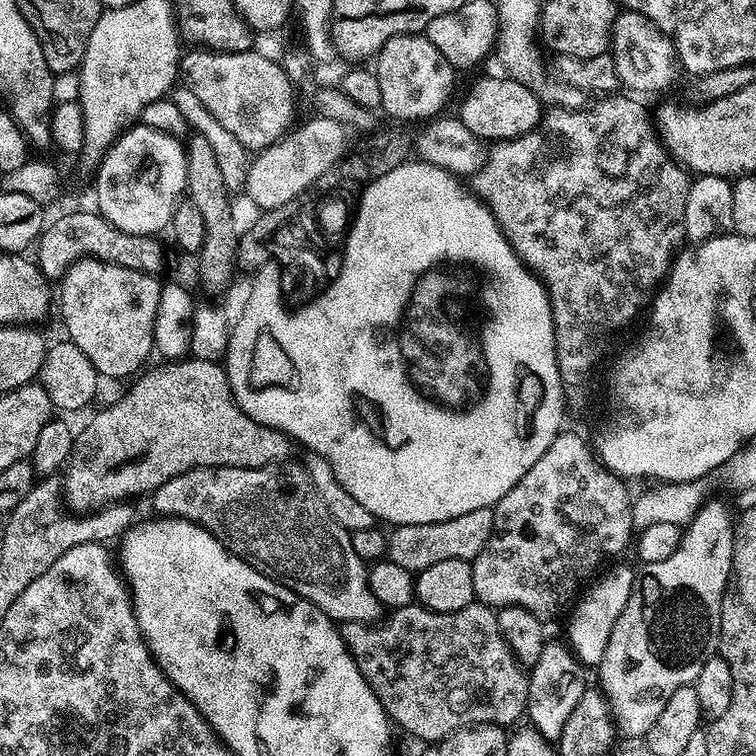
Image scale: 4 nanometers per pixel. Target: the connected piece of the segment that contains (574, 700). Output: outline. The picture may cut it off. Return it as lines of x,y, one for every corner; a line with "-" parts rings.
548,642
545,643
538,662
528,672
526,716
527,719
532,719
529,720
531,727
536,728
551,742
559,741
562,726
566,726
574,706
578,706
578,698
582,698
582,694
590,686
590,680
584,677
584,671
586,671
585,665
567,643

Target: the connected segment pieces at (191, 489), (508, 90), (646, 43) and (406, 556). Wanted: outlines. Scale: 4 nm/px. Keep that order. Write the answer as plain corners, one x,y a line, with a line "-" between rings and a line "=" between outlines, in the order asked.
195,468
170,478
170,482
156,489
154,496
160,499
160,508
164,511
161,513
202,525
238,558
257,568
262,575
297,592
305,600
311,600
332,620
353,620
366,625
379,621
382,605
368,588
367,571
358,566
351,533
341,524
334,523
324,499
307,479
287,484
284,480
272,480
270,473
268,470
259,473
261,484
243,484
239,468
=
503,74
484,76
468,88
464,101
460,104
458,118
482,142
512,140
526,132
531,132
540,122
542,107
537,93
522,86
522,82
510,80
=
621,11
612,28
610,55
616,64
621,83
625,89
636,92
660,92
676,80
678,57
672,37
640,12
=
492,508
470,510
470,514
458,514
446,522
426,522
425,524
398,524
387,533
387,559
398,566
406,566
413,574
434,566
434,562
446,562
446,558
475,560
476,555
488,546
494,526

